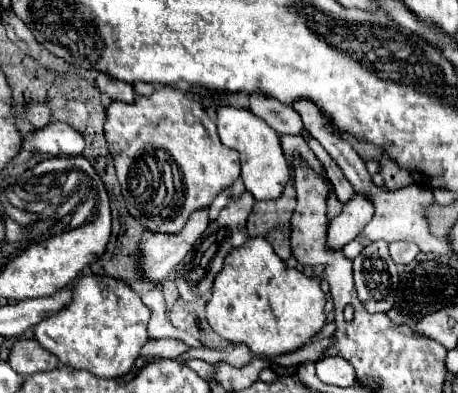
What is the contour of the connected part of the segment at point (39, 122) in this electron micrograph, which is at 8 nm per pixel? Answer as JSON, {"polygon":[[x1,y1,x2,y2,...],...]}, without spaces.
{"polygon":[[30,101,30,103,24,103,24,109,26,109,26,115,28,115,28,121,30,121,34,127,44,127,44,125,50,123,52,109,50,109,46,103]]}

